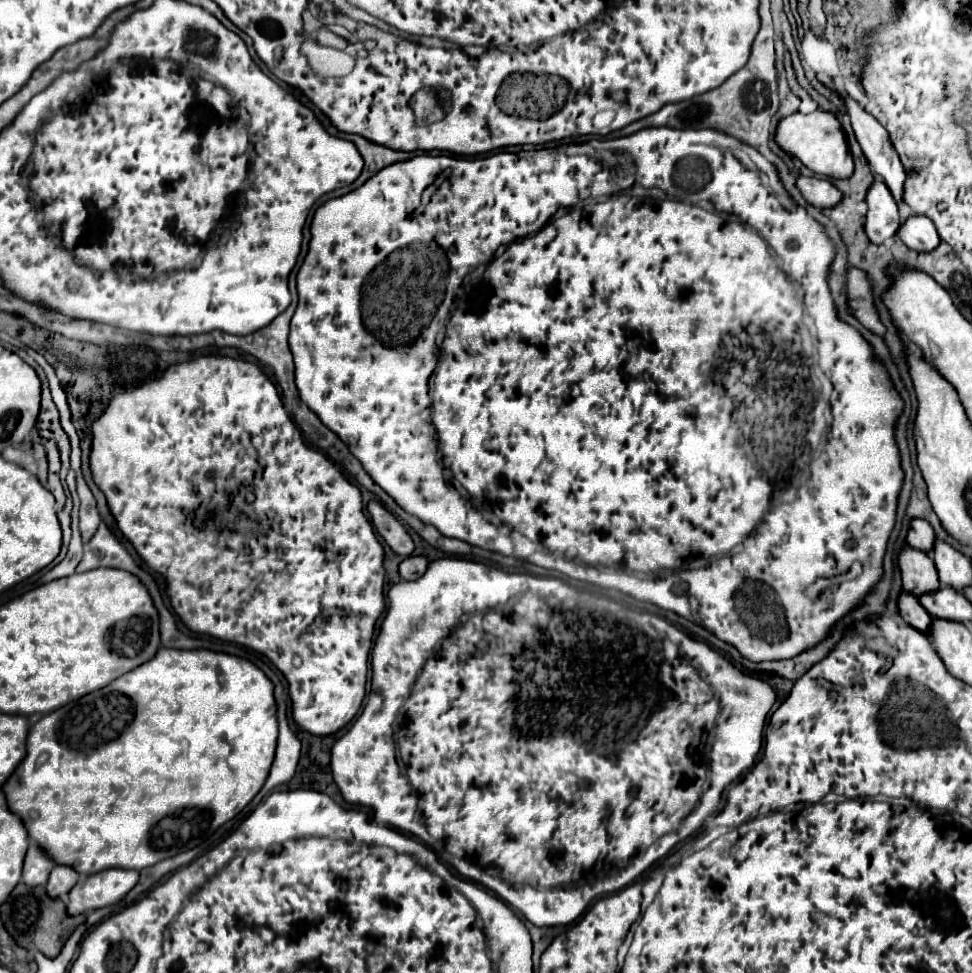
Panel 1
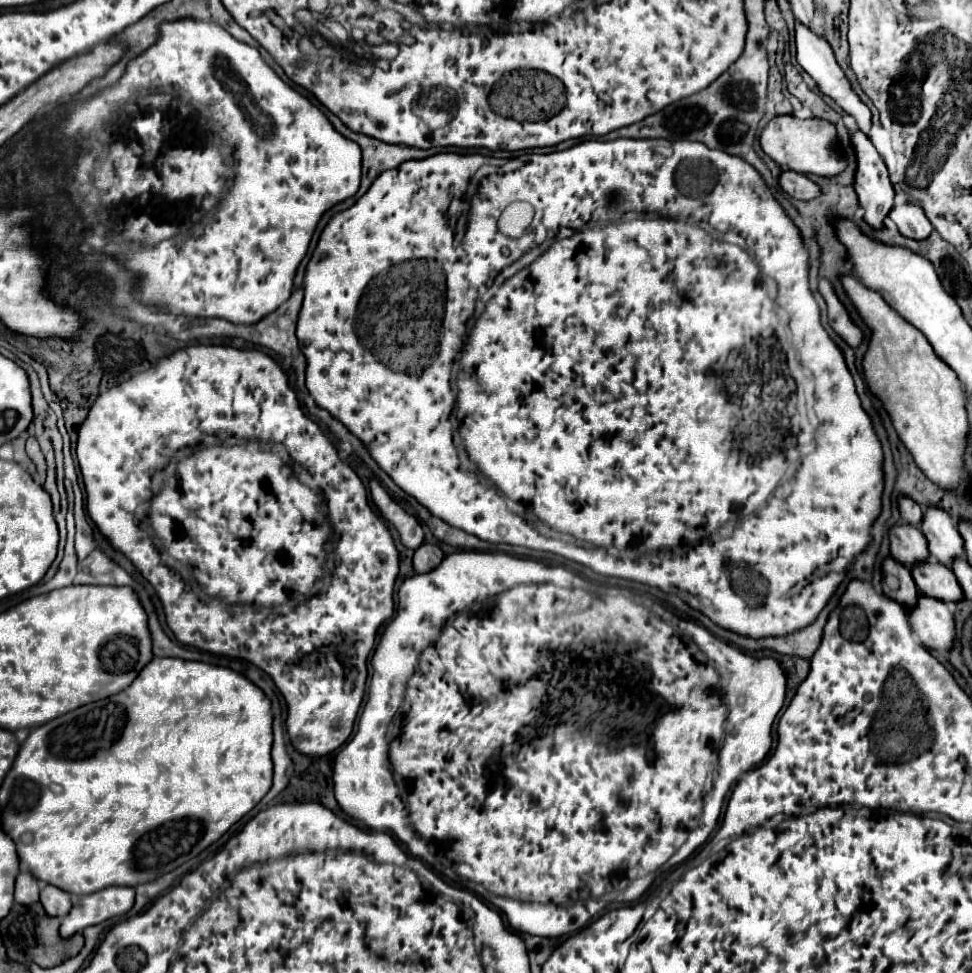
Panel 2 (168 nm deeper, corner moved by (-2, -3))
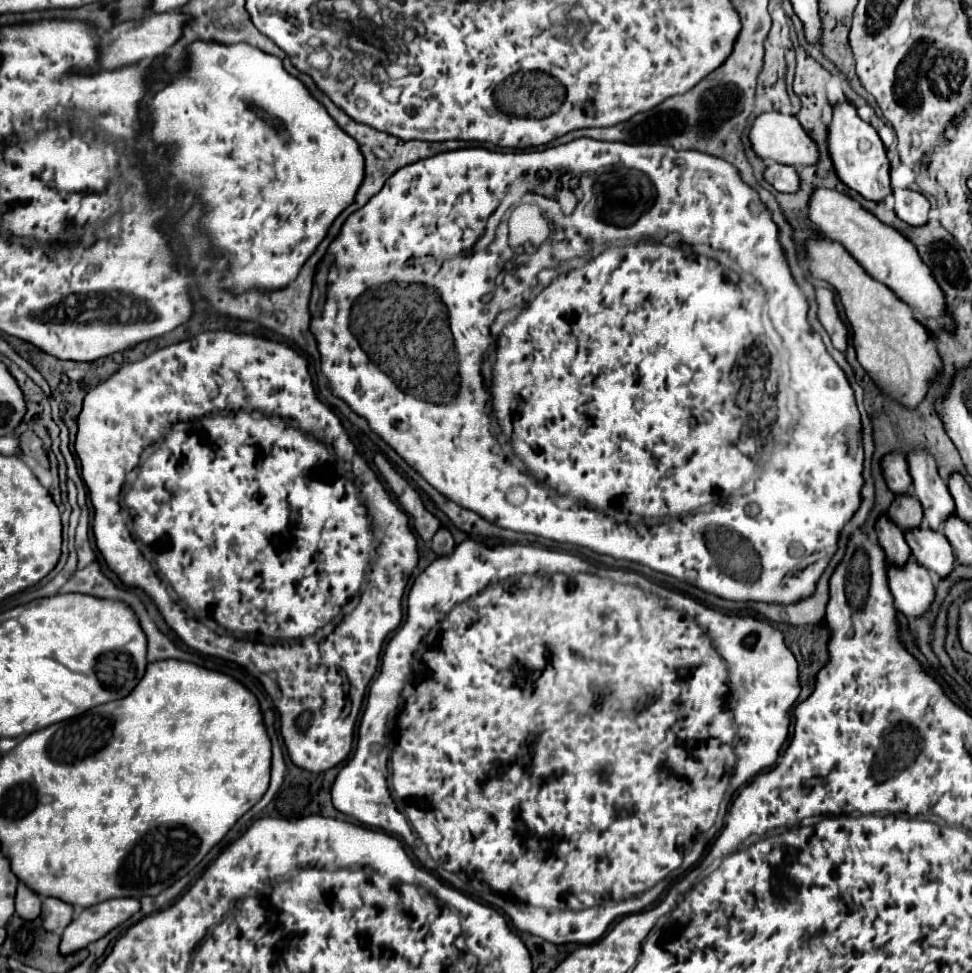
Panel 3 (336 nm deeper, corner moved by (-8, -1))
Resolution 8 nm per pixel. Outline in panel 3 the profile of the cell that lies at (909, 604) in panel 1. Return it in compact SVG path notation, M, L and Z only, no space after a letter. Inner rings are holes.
M881 517L877 521L877 537L879 545L885 551L885 563L903 567L911 559L911 549L905 543L905 535L897 525L891 525L887 517Z

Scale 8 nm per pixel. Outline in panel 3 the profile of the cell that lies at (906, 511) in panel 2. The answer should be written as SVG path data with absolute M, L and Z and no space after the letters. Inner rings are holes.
M891 453L883 459L883 475L887 479L889 489L895 495L909 495L911 493L911 475L907 461L901 453Z

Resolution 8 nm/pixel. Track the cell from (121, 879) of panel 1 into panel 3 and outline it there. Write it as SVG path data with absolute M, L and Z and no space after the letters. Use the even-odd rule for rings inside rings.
M115 897L83 909L65 927L61 937L61 953L67 955L87 947L91 941L97 941L99 937L127 921L137 911L139 901L135 897Z

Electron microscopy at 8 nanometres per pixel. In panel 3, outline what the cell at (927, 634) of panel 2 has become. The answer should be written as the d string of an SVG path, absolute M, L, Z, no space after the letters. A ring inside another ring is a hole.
M911 561L907 569L899 573L887 573L889 587L895 597L895 607L907 617L923 617L929 613L929 607L935 601L935 579L929 569L923 569L919 563Z

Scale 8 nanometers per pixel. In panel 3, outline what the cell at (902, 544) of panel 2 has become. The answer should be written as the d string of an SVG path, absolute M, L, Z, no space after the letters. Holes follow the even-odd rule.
M895 497L895 501L891 503L887 517L899 525L901 531L909 531L909 529L919 529L921 527L921 519L923 519L923 509L919 505L919 501L915 501L915 497Z

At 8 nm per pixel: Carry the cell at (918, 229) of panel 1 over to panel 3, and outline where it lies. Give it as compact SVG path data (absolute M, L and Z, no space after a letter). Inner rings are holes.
M895 189L893 197L895 197L895 213L901 221L907 221L907 225L913 227L921 227L929 221L927 217L929 201L921 193L909 189Z

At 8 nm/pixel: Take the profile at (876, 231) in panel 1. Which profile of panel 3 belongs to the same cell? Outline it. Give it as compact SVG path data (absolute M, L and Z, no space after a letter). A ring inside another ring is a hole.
M849 101L837 105L833 111L833 119L829 125L829 153L831 159L835 159L835 171L839 173L839 179L865 199L883 203L885 197L893 193L889 179L891 165L887 159L887 149L879 139L877 131L869 123L859 119L855 107Z

